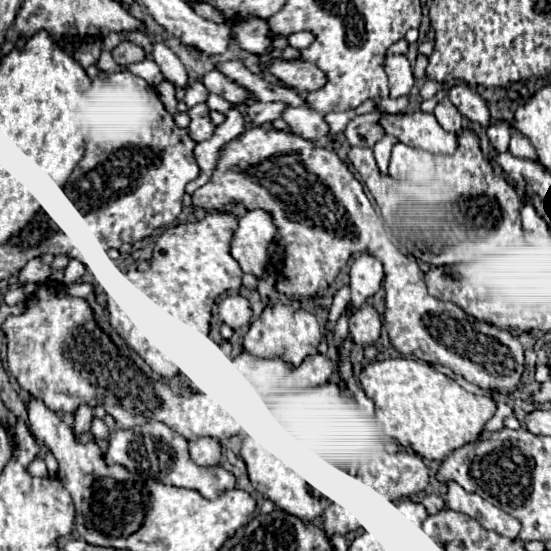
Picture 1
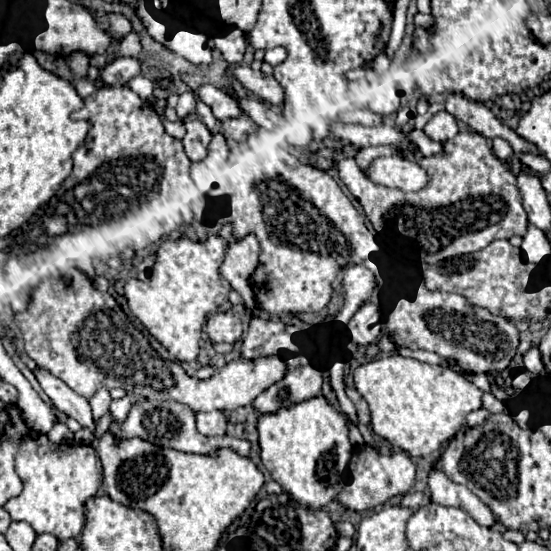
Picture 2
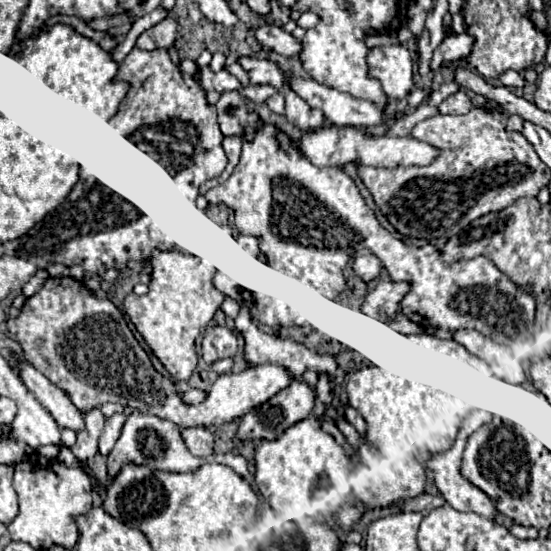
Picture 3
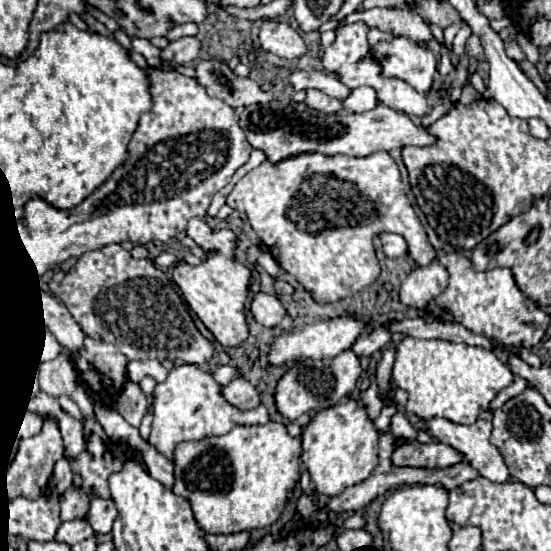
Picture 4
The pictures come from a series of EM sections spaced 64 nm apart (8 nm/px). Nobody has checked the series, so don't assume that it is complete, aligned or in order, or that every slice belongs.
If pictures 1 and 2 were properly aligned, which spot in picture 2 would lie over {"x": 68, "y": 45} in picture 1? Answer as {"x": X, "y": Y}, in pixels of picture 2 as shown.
{"x": 54, "y": 69}

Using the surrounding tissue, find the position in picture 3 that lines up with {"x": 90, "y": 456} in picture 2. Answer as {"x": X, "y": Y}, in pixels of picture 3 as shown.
{"x": 85, "y": 472}

